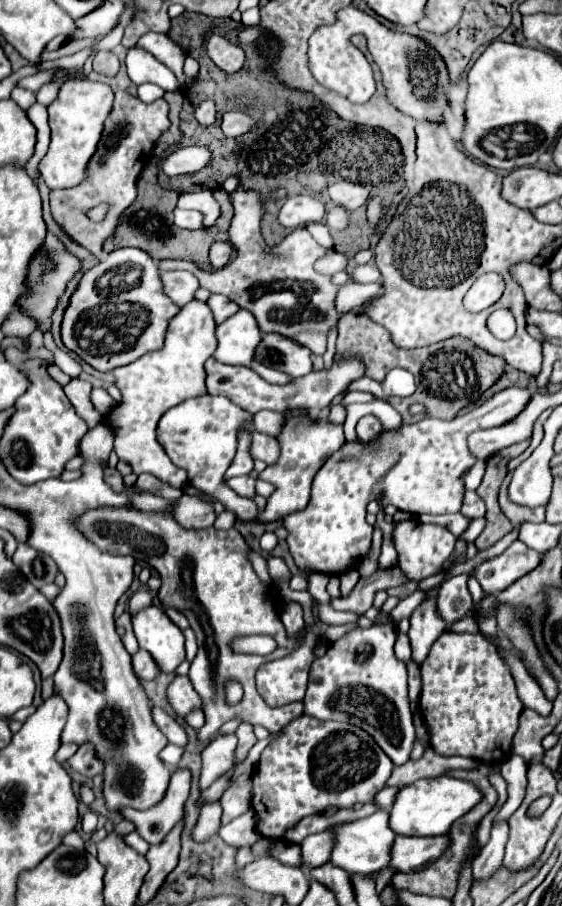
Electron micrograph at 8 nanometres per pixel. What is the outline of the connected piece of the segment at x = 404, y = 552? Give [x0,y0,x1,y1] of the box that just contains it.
[393,519,457,582]

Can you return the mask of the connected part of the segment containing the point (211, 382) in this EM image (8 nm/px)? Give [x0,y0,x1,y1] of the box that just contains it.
[205,358,363,424]

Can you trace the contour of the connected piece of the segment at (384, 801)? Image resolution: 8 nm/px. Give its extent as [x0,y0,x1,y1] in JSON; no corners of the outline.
[377,788,401,808]

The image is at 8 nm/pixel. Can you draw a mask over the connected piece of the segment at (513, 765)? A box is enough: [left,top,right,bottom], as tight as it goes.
[495,754,529,820]

